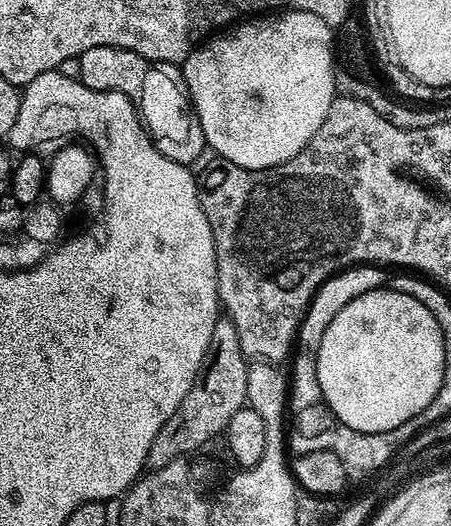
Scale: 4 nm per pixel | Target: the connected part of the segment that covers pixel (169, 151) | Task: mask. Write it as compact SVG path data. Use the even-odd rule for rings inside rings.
M117 47L86 49L86 53L79 57L82 65L80 82L90 89L117 91L125 95L136 106L136 112L144 120L144 126L156 142L157 149L170 157L170 161L192 165L206 151L202 125L192 108L184 72L177 64L153 63L138 53Z

